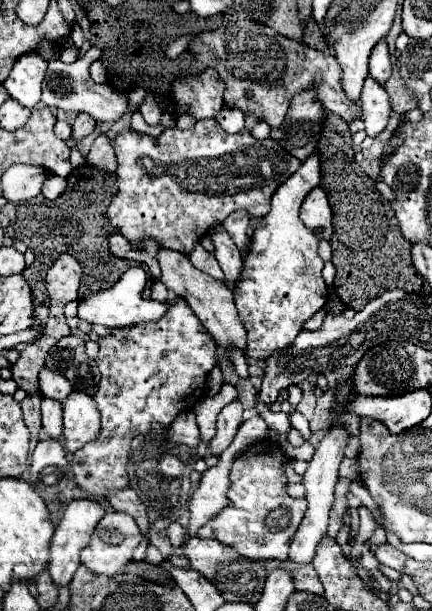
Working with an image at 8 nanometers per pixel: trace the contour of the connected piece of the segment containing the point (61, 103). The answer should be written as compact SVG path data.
M94 46L89 49L82 58L78 58L72 64L64 64L60 60L50 62L46 70L46 78L42 82L42 102L48 108L60 108L60 110L74 110L74 112L86 112L96 122L116 122L126 112L126 96L110 88L108 84L94 84L94 80L88 74L93 61L99 60L102 49Z

